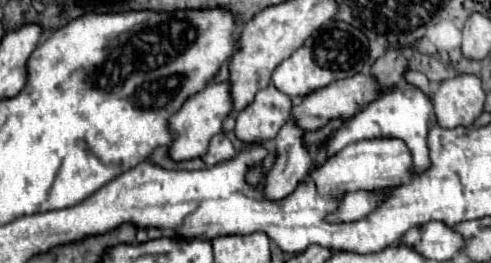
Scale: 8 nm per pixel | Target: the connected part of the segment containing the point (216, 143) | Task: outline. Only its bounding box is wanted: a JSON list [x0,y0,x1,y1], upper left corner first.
[201,133,237,167]

